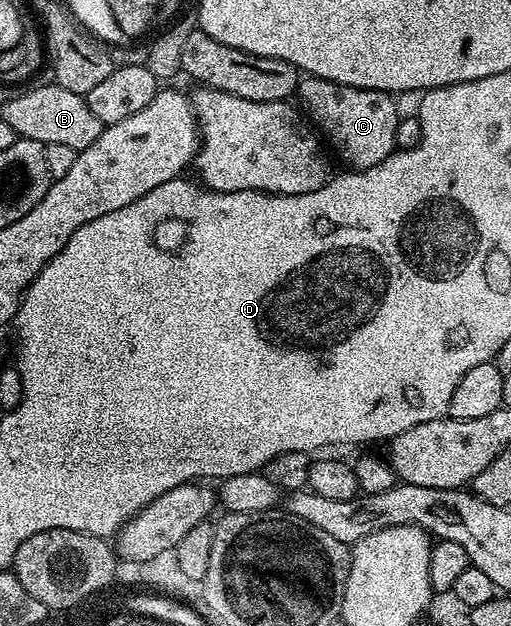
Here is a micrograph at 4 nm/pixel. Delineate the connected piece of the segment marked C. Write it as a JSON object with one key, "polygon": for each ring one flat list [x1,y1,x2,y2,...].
{"polygon":[[305,75,299,79,294,96,303,115,328,142,332,142,347,169,371,168,396,151,396,126,401,117,391,93,344,86,330,79]]}

